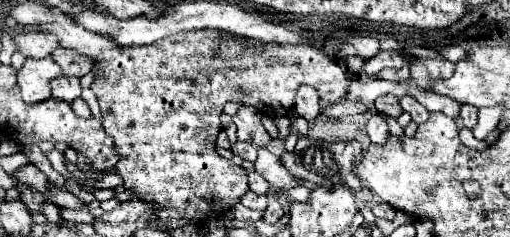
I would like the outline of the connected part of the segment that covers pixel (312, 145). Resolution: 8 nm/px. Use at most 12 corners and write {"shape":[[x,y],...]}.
{"shape":[[299,135],[281,161],[297,179],[333,185],[361,145]]}

